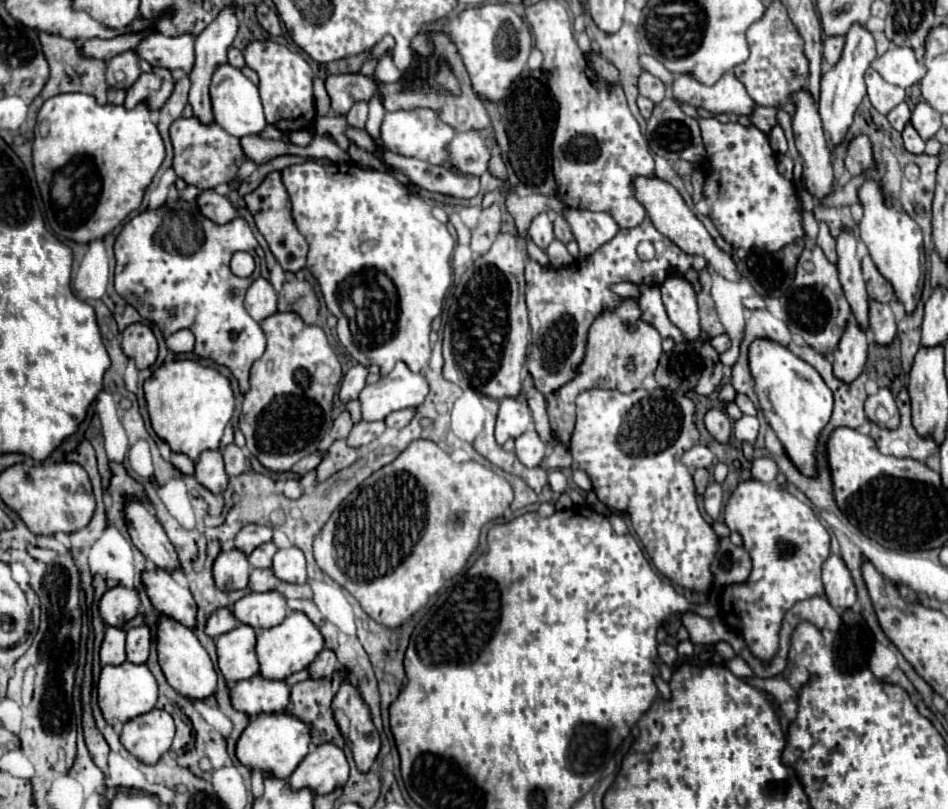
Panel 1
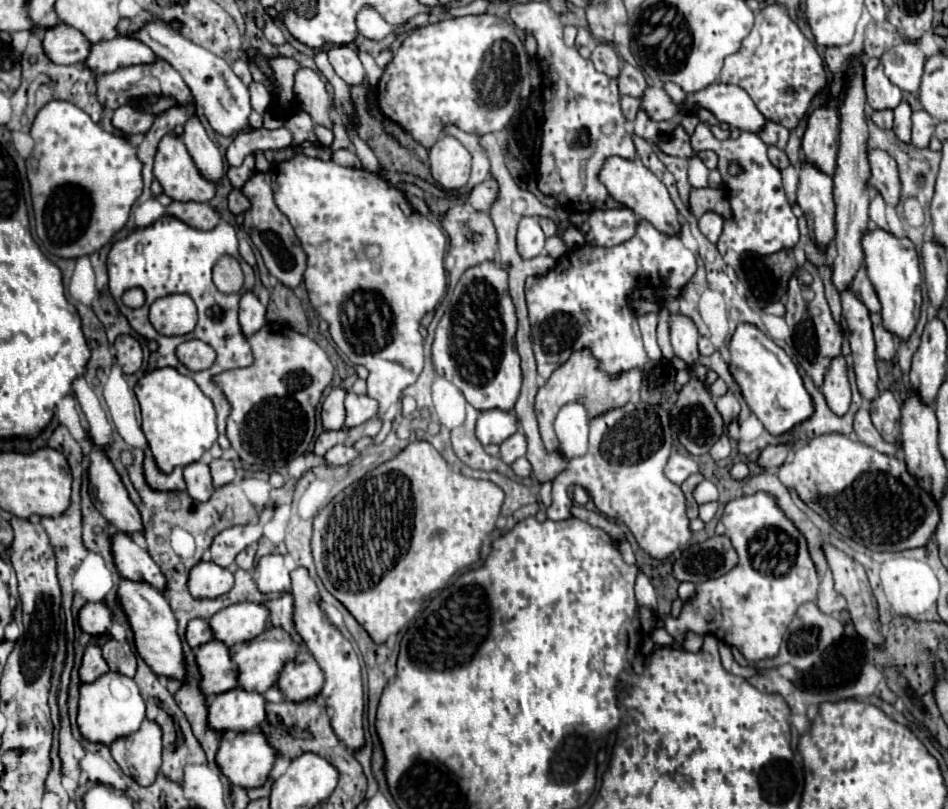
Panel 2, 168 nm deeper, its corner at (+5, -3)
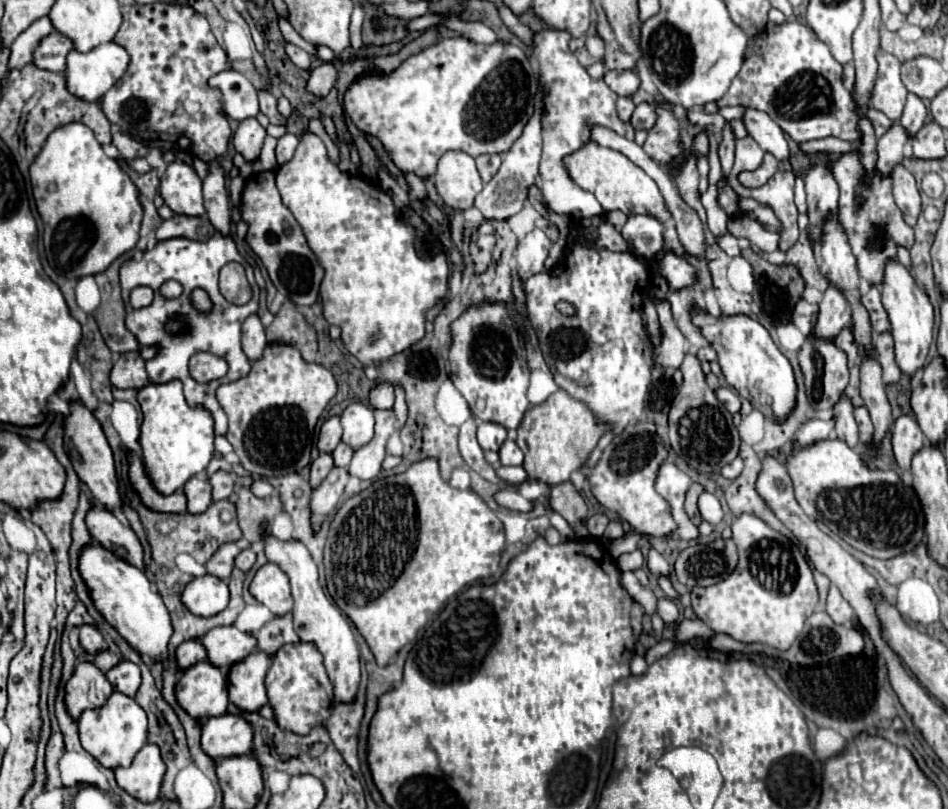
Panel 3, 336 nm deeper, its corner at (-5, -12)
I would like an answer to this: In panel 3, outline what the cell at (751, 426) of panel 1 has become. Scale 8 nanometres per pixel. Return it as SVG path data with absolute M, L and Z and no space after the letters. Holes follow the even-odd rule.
M720 387L716 389L716 397L724 403L724 407L730 411L730 413L738 413L740 411L740 397L734 389L730 387Z

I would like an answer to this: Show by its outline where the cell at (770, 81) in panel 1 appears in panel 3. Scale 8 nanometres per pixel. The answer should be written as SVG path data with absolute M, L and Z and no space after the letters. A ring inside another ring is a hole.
M798 21L772 25L758 35L752 57L744 61L742 71L718 105L744 105L764 111L798 143L834 135L860 145L862 135L858 121L862 115L872 123L876 137L882 137L892 125L892 121L874 107L860 113L856 99L842 85L842 65L832 57L826 43Z

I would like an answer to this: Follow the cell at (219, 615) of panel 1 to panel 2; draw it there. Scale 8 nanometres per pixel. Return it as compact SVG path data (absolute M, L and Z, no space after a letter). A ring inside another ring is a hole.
M196 618L196 620L192 620L192 622L188 624L188 630L186 630L186 642L190 644L190 648L196 650L198 646L210 642L212 638L214 638L214 632L212 632L208 620Z

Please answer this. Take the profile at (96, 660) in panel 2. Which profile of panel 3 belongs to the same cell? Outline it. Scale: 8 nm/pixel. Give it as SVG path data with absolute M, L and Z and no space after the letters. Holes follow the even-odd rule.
M78 663L72 677L64 685L64 705L72 719L78 719L82 711L96 709L112 695L112 685L106 675L92 663Z

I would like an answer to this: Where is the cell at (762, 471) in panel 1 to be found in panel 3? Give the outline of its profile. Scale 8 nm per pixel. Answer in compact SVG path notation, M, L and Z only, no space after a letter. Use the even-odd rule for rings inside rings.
M814 419L814 421L806 423L806 425L798 431L798 435L796 435L796 445L794 445L794 447L798 449L798 447L812 445L812 443L816 443L816 441L820 441L820 439L826 439L828 433L832 431L832 427L834 427L834 419L828 419L828 421Z

